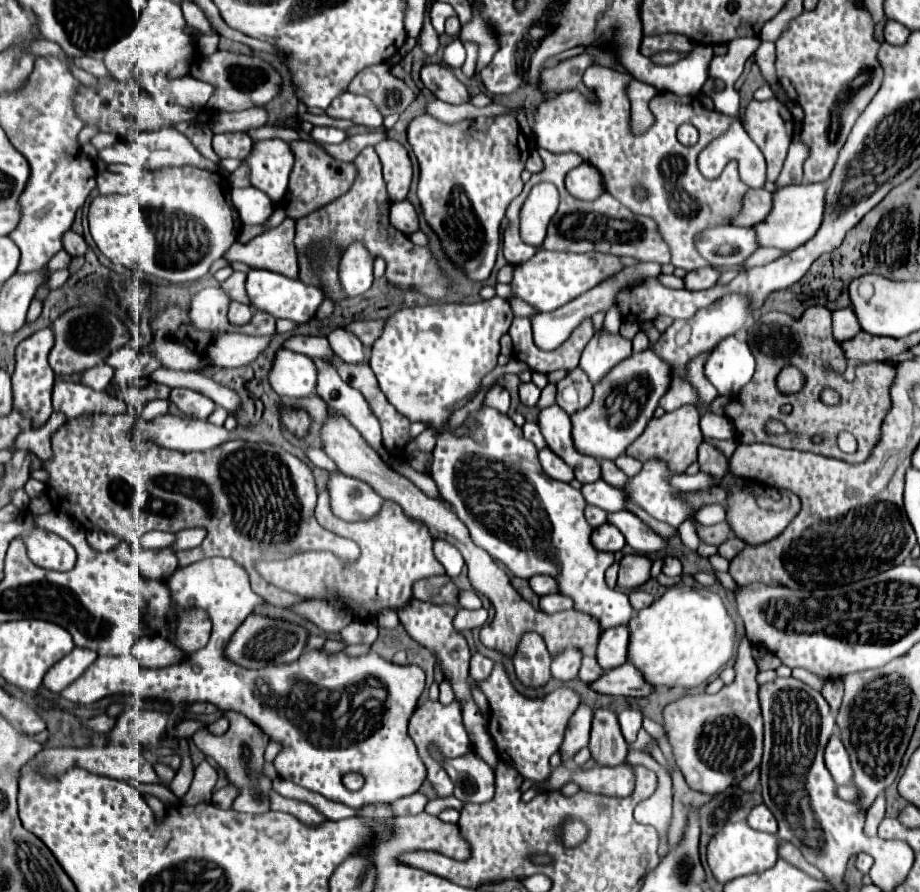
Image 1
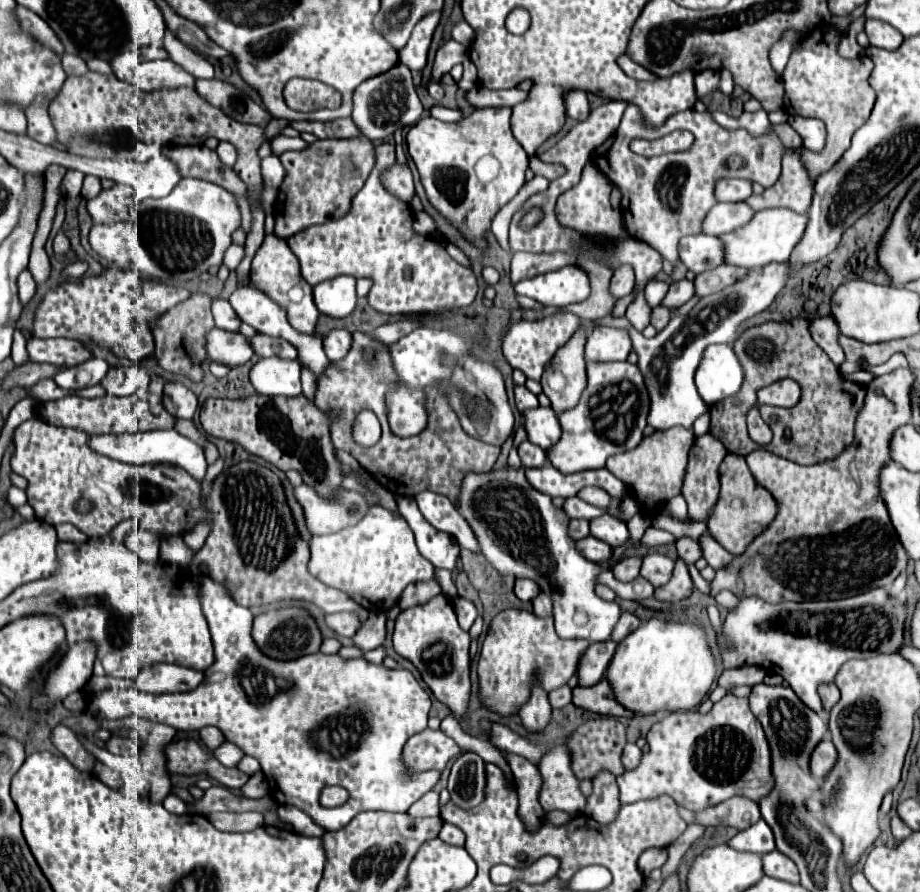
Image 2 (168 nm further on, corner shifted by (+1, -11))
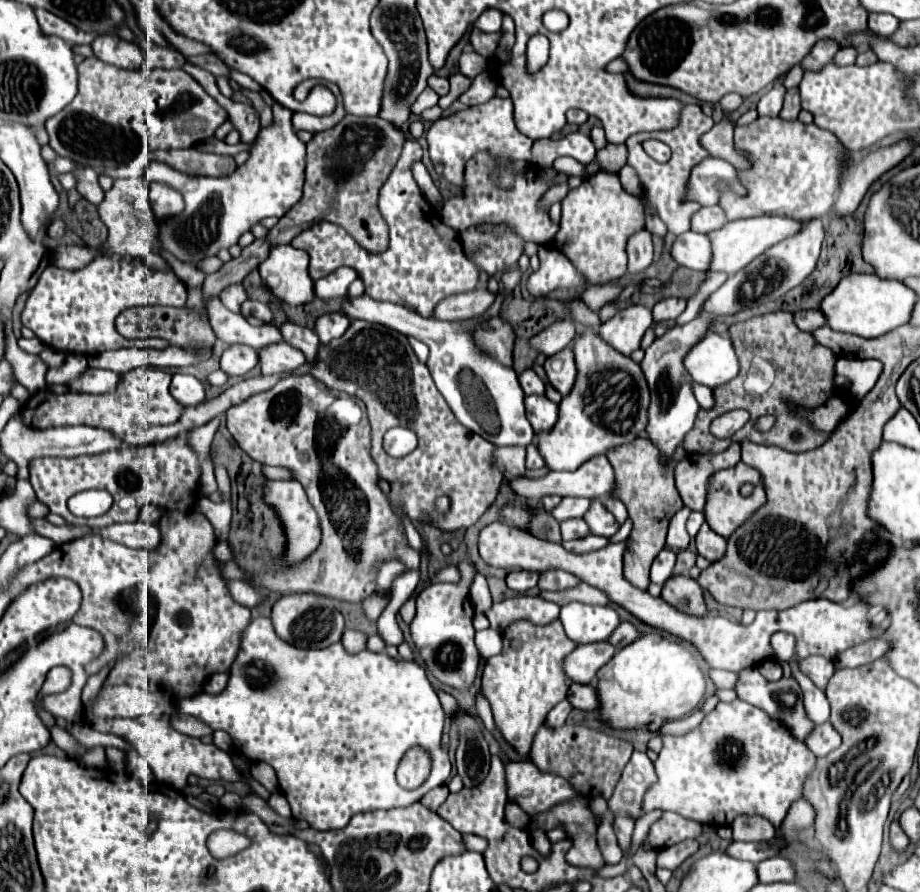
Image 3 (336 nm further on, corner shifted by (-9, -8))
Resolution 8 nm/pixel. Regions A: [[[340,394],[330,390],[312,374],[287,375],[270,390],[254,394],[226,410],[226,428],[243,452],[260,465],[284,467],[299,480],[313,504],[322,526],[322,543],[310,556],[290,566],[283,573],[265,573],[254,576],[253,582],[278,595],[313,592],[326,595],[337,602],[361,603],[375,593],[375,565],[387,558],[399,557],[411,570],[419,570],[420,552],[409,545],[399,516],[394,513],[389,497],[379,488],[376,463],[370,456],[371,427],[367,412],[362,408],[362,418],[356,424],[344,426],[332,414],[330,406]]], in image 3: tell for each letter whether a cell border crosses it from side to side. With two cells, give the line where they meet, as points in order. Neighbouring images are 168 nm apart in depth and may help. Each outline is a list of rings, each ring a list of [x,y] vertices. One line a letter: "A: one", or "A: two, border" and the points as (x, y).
A: one

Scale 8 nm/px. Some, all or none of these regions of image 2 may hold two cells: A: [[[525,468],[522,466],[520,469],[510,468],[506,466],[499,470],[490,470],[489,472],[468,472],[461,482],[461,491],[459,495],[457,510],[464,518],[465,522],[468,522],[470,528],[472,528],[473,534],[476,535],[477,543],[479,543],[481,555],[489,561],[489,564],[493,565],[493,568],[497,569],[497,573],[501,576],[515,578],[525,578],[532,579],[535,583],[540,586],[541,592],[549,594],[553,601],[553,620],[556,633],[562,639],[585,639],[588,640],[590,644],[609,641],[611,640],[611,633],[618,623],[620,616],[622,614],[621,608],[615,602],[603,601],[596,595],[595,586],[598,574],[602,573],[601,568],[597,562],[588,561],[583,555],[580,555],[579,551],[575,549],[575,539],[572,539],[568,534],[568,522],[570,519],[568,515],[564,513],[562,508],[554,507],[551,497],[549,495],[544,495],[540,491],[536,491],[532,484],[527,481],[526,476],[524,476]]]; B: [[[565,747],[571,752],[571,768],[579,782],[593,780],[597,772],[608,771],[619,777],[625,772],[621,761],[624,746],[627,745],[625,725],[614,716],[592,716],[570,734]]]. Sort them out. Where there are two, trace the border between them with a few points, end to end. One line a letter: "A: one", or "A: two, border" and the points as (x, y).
A: one
B: one

